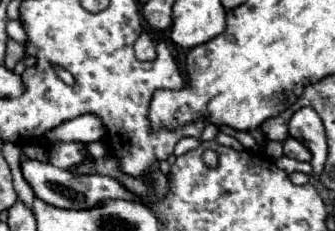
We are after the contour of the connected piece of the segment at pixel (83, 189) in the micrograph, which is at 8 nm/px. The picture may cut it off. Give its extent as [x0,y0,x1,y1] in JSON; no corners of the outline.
[21,160,139,210]

